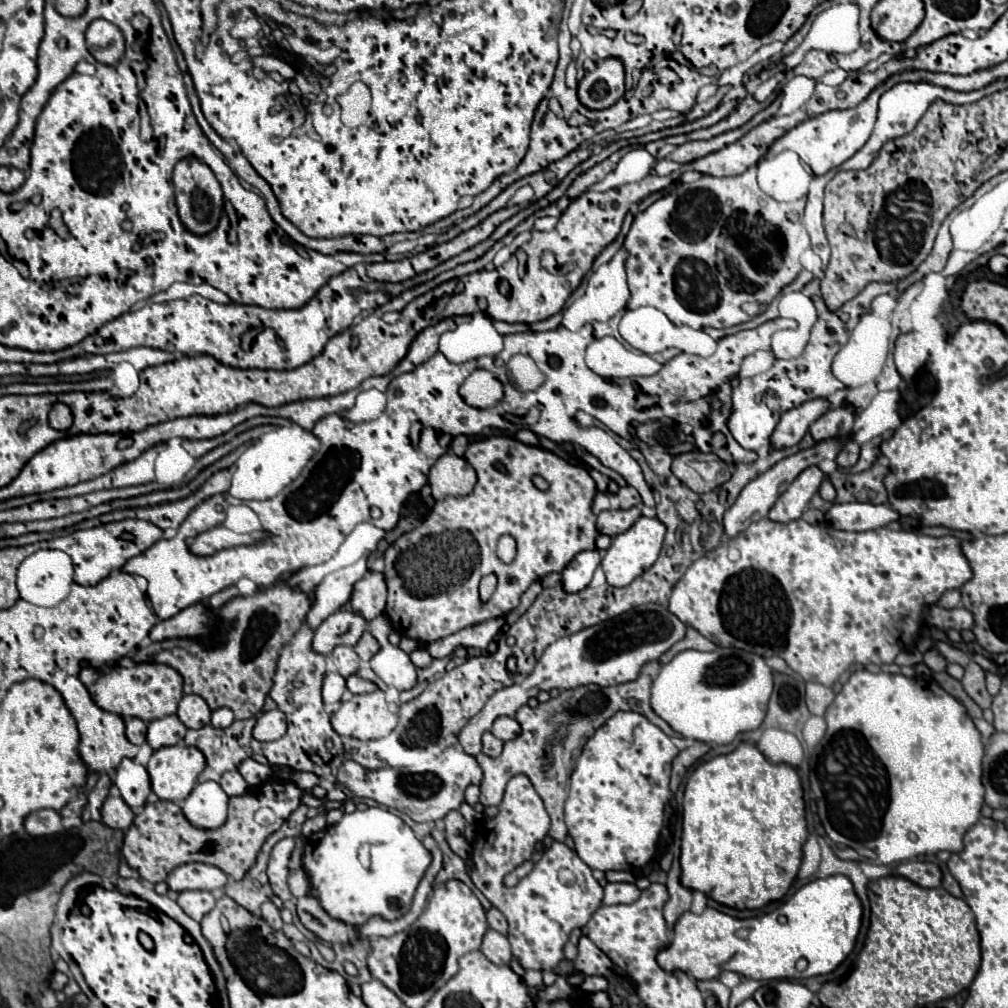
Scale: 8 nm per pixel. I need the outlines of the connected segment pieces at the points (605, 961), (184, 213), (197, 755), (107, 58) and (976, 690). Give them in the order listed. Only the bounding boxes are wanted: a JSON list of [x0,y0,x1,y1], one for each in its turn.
[[576,936,612,976],[172,158,224,236],[146,746,206,802],[86,20,124,66],[960,662,992,708]]

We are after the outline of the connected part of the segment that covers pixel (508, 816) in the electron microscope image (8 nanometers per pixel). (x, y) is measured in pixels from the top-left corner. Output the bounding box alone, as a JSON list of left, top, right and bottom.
[470,774,604,972]

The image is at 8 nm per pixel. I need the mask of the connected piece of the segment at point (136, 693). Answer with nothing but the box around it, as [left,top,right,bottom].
[80,664,184,722]

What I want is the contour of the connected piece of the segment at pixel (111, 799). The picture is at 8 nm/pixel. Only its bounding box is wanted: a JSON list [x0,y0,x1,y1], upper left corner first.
[102,796,134,830]

